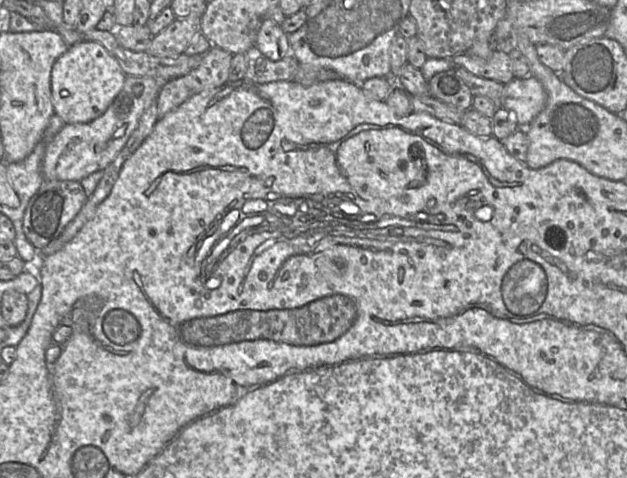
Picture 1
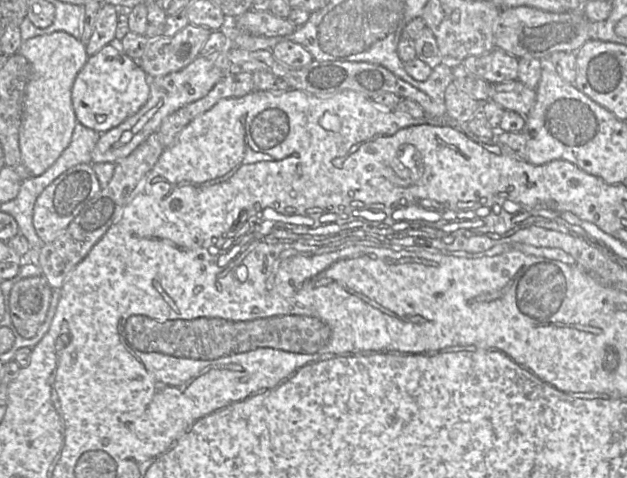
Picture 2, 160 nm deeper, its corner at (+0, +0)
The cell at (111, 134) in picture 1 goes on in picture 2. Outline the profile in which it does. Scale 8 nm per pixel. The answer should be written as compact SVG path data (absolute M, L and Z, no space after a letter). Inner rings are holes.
M227 42L221 50L208 55L199 55L191 64L178 72L150 79L150 95L147 102L134 115L128 117L117 127L100 133L99 140L92 152L91 164L101 162L115 163L132 153L147 137L156 132L162 121L183 106L205 97L212 88L230 72L215 66L221 52L235 46Z

